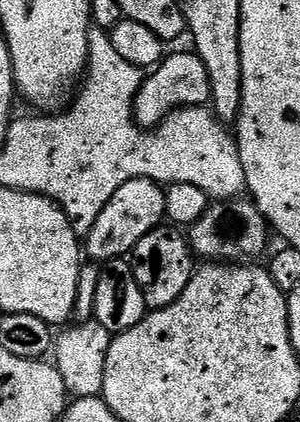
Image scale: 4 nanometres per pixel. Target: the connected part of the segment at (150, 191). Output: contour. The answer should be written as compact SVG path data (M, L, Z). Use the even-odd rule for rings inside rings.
M140 175L137 179L129 179L105 203L105 211L97 215L97 223L87 232L85 238L85 257L91 263L106 263L126 258L149 235L149 231L160 228L164 224L166 188L160 185L154 176Z

